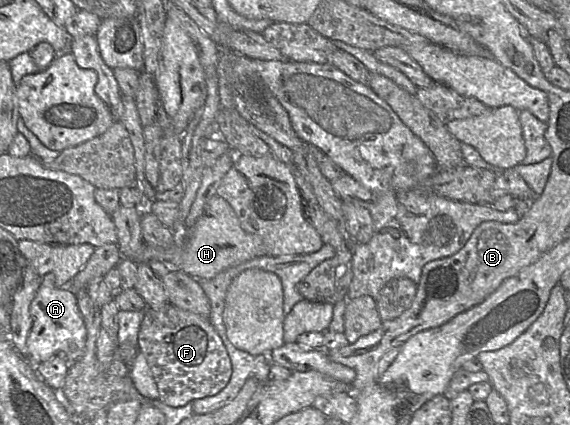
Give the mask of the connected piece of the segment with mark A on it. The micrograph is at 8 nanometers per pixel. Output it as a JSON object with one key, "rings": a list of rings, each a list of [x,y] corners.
{"rings":[[[51,273],[41,277],[40,287],[30,305],[30,316],[32,325],[26,349],[33,367],[53,356],[63,357],[68,362],[75,362],[83,356],[87,330],[78,308],[77,298],[69,289],[56,287]]]}

